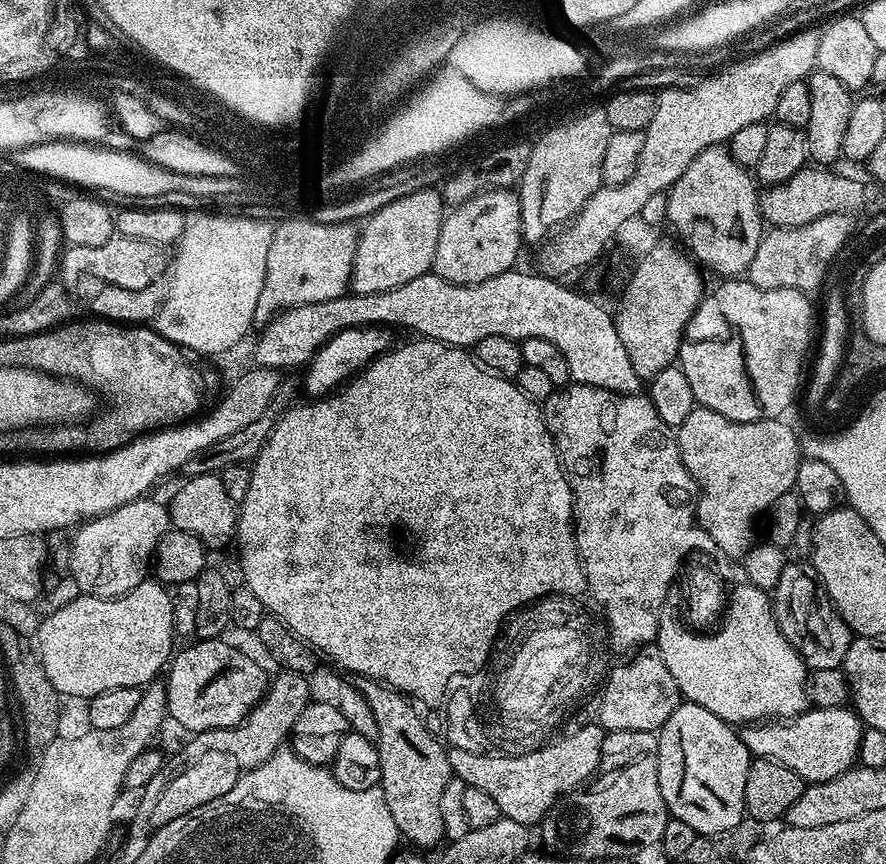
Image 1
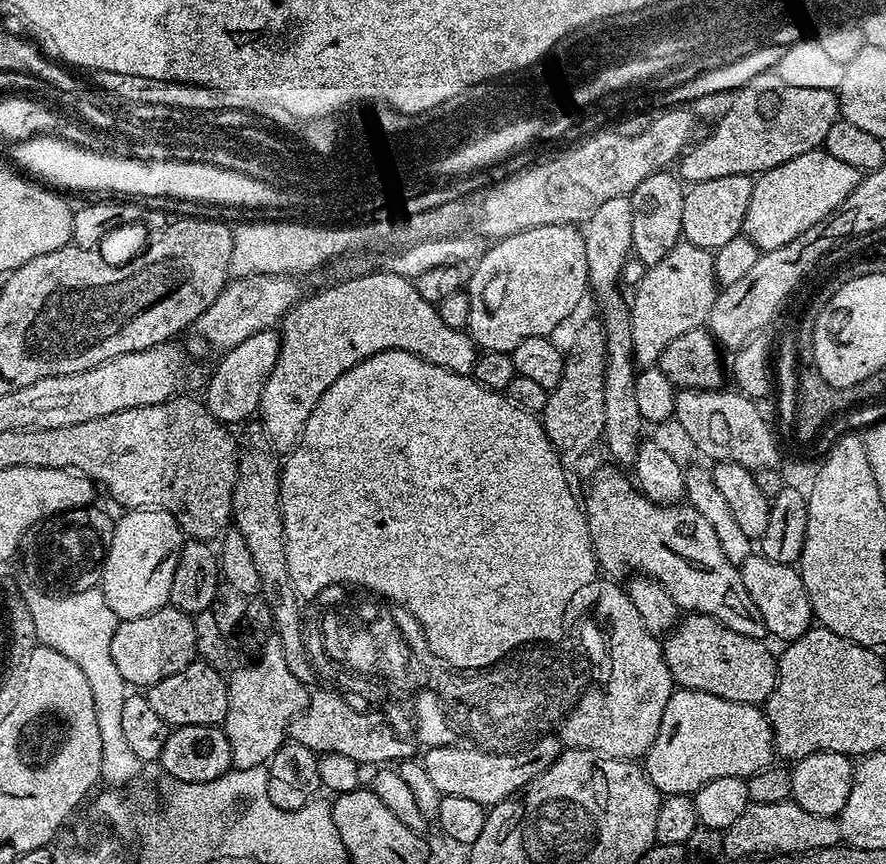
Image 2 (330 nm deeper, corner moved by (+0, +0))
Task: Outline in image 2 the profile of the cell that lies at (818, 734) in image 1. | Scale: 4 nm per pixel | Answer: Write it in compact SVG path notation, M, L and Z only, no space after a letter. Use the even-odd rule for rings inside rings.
M677 687L673 691L670 702L666 702L666 710L662 710L662 722L658 726L658 734L654 738L647 756L643 757L642 767L648 774L648 781L661 794L682 796L695 794L706 782L714 782L714 778L753 776L763 768L769 767L773 760L772 727L763 707L742 702L730 702L726 698L718 698L714 694L706 694L702 690Z

